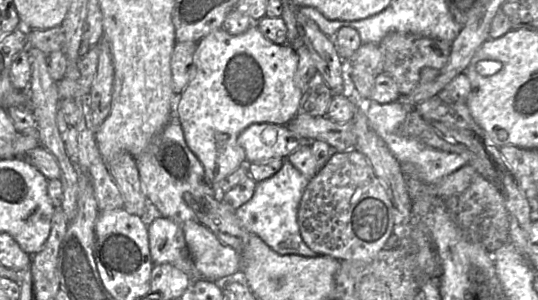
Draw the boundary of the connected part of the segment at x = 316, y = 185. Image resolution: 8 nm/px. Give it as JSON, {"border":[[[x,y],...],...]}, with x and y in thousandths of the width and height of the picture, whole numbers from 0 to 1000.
{"border":[[[651,497],[619,513],[574,603],[556,680],[554,750],[563,803],[591,853],[613,853],[630,870],[690,873],[730,777],[732,703],[721,640],[688,537],[662,497]]]}

